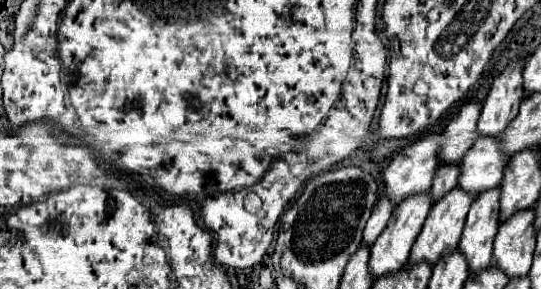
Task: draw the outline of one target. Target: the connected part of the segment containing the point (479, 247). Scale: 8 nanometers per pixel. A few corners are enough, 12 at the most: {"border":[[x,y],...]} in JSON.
{"border":[[499,187],[475,197],[459,251],[471,273],[491,263]]}

